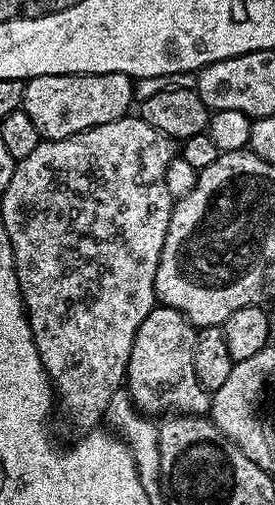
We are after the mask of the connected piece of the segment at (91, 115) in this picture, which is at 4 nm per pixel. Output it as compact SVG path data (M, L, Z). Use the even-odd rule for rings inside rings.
M115 71L98 76L30 76L25 81L21 107L42 138L57 140L70 138L103 123L115 122L126 116L132 104L134 107L134 77Z

